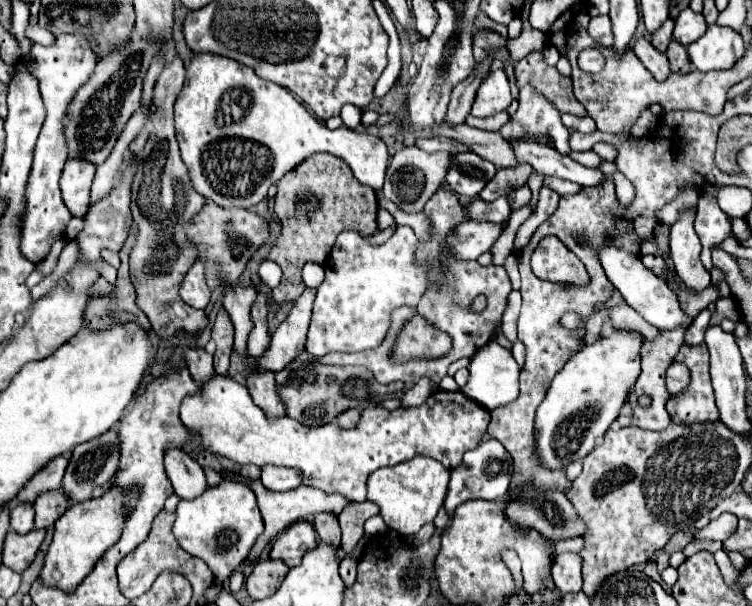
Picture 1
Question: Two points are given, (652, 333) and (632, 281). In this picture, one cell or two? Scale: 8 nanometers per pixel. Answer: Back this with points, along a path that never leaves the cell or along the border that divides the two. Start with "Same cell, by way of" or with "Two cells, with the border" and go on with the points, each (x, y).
Two cells, with the border (616, 291), (620, 292), (623, 302), (626, 302), (649, 324), (652, 324), (660, 331)

